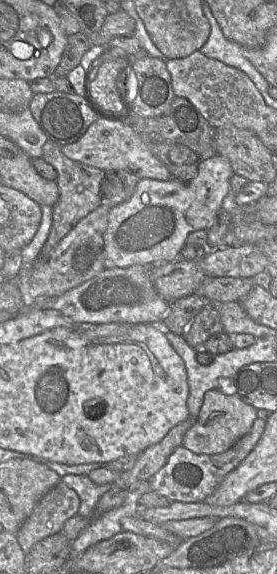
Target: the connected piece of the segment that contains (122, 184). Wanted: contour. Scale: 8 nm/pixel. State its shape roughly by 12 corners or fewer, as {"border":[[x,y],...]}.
{"border":[[126,171],[105,172],[101,205],[112,208],[133,195],[138,180]]}

